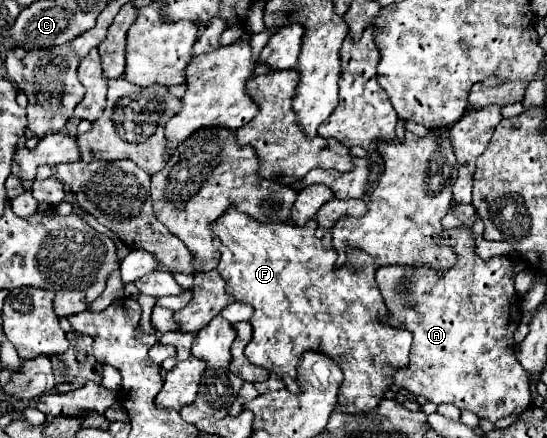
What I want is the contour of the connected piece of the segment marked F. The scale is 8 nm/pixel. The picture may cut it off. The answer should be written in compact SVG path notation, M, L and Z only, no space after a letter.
M231 206L229 212L213 224L213 232L221 240L221 260L217 270L225 278L226 292L237 298L237 302L251 304L255 310L249 320L251 326L255 326L253 338L245 348L249 362L267 370L271 364L271 370L283 376L289 392L301 392L297 384L297 364L301 354L311 350L323 352L341 366L344 374L338 397L339 406L343 406L341 412L365 414L375 410L393 384L393 372L409 366L411 334L379 322L379 314L387 310L375 284L377 268L371 264L371 256L351 248L347 264L335 268L337 252L335 248L327 250L321 240L315 238L315 220L309 220L303 228L293 224L259 224L251 220L251 216L237 212L235 206Z

